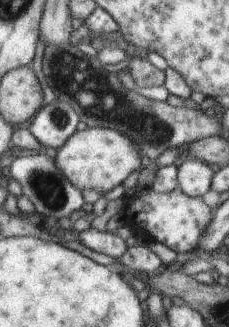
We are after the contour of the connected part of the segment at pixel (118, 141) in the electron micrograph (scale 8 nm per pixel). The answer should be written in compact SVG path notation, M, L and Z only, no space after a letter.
M86 127L75 131L73 136L55 154L56 165L66 179L82 191L95 190L105 194L119 186L133 172L141 170L146 163L140 146L127 134L116 128Z

